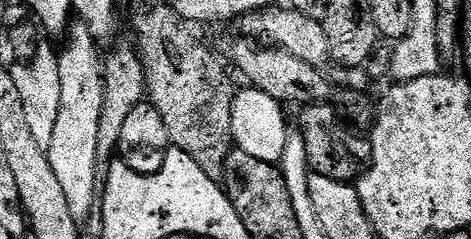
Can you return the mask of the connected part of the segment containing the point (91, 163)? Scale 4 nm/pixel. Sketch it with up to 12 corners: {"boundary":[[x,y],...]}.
{"boundary":[[86,25],[58,56],[47,150],[78,223],[99,199],[103,57]]}

